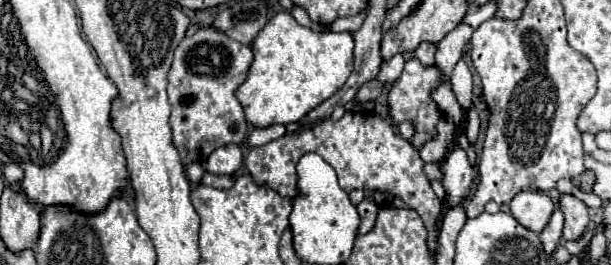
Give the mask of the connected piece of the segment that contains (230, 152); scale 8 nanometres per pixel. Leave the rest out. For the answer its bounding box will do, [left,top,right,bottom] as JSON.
[205,143,243,175]

